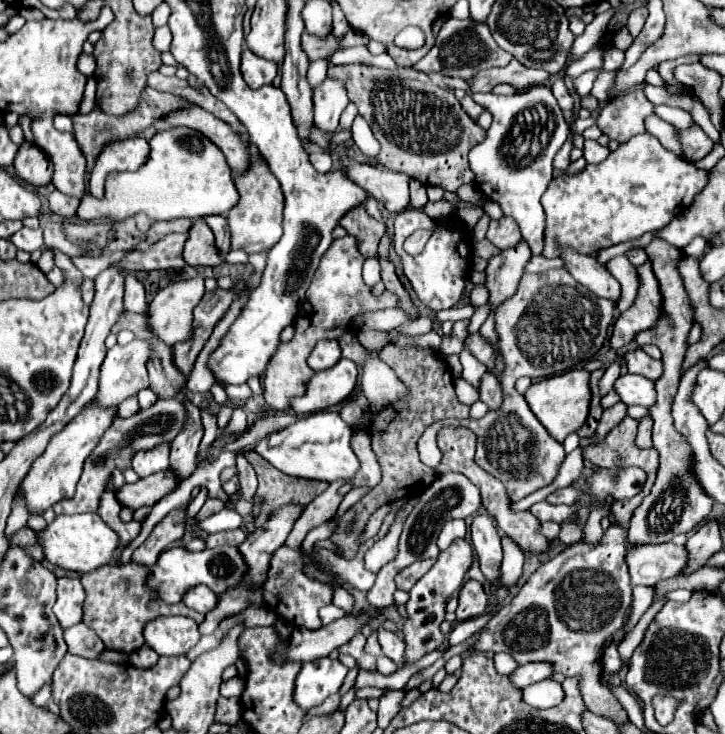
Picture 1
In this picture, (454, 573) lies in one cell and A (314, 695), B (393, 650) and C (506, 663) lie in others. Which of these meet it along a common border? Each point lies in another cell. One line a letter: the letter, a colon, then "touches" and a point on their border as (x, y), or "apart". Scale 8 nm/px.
A: apart
B: touches (405, 647)
C: apart

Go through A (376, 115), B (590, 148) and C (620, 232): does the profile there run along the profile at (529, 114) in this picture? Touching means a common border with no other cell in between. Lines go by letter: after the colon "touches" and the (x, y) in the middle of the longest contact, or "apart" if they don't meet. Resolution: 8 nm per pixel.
A: touches (468, 158)
B: apart
C: touches (545, 215)

